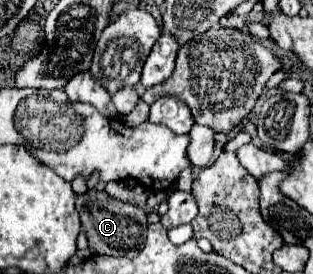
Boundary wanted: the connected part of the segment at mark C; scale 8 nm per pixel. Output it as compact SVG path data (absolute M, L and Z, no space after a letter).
M87 189L87 193L77 195L77 211L81 215L91 253L111 257L135 257L143 249L147 233L147 213L141 207L131 207L107 195L105 191Z

